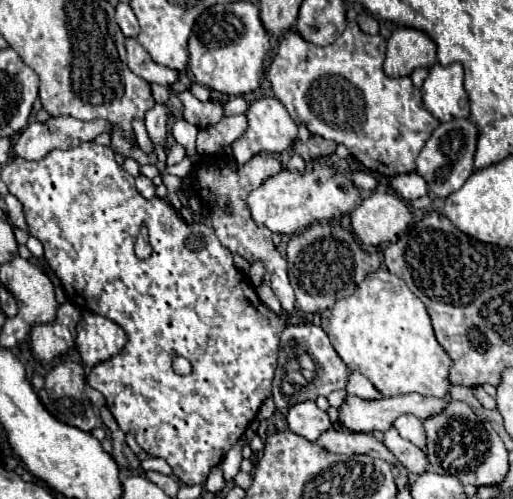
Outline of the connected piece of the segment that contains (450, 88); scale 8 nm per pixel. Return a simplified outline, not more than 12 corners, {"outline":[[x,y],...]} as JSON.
{"outline":[[435,65],[423,107],[439,121],[469,117],[463,67]]}

